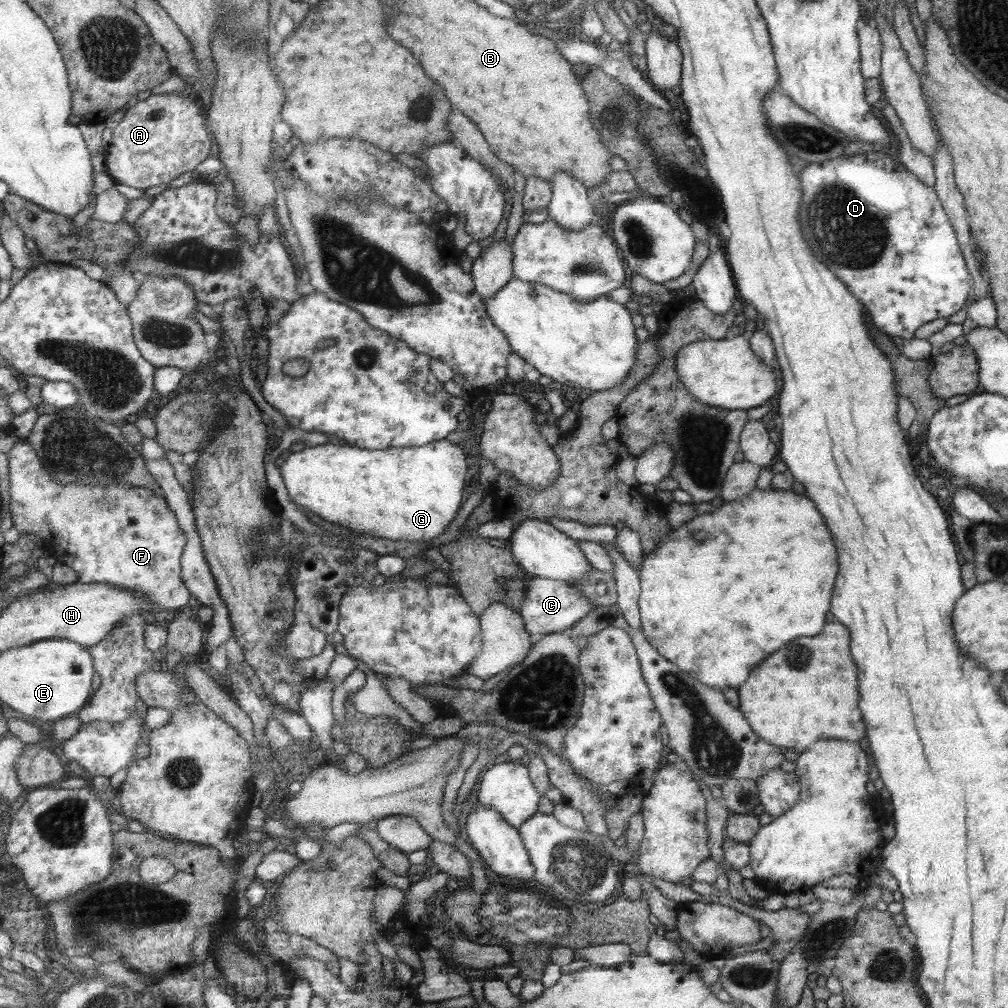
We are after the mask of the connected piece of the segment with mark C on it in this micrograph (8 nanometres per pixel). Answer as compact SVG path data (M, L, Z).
M529 575L526 578L525 600L521 604L519 613L525 632L531 637L538 637L564 632L567 628L570 628L571 624L594 609L593 604L590 604L573 586L567 586L565 581L554 581Z

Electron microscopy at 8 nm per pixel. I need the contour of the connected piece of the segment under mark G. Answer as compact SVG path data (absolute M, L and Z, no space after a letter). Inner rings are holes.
M447 439L423 446L404 446L385 450L361 450L355 446L325 443L294 452L281 470L290 498L321 519L369 536L389 540L433 540L455 520L463 502L465 476L471 460L465 445Z

